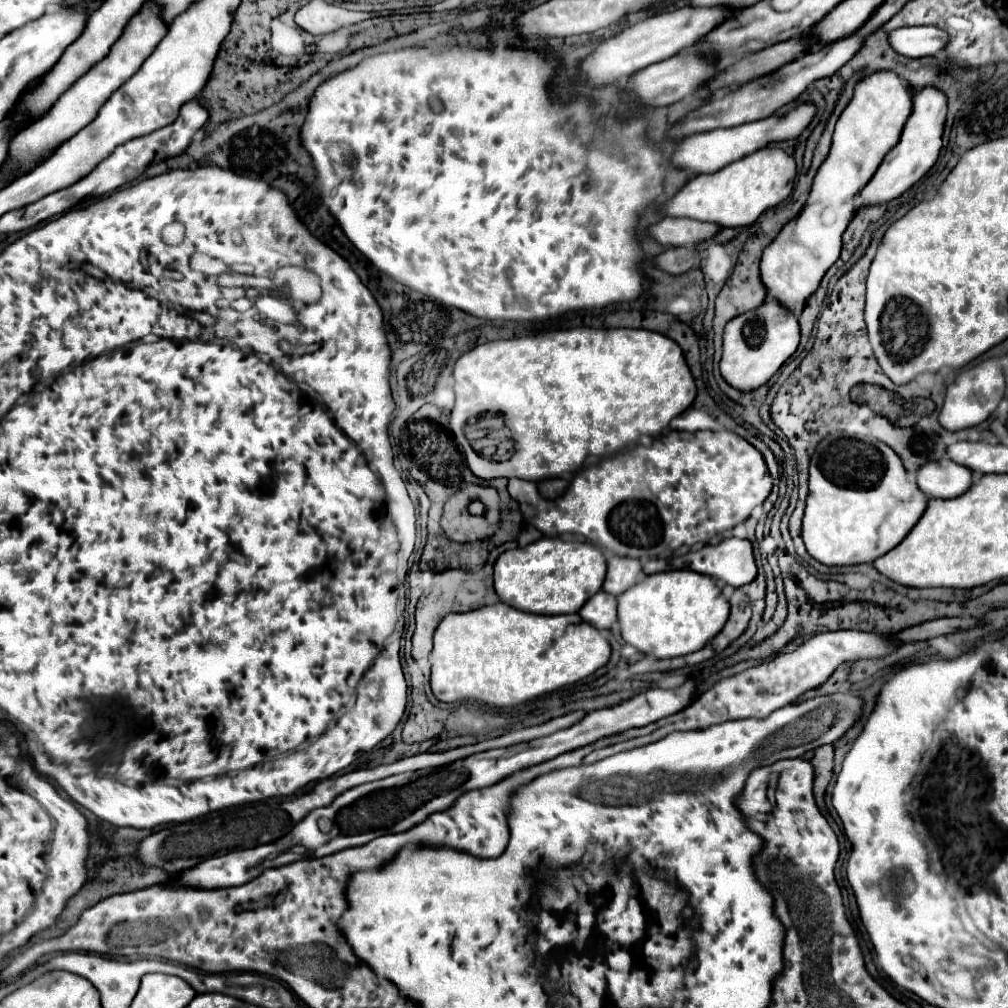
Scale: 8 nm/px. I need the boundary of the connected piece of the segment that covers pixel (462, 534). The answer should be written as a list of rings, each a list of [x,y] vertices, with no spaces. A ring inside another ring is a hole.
[[[469,483],[461,487],[445,503],[445,511],[441,517],[441,529],[445,531],[445,535],[459,543],[487,539],[495,533],[497,525],[499,525],[499,495],[491,485]],[[475,499],[479,499],[485,505],[483,515],[471,515],[467,511],[469,503]]]

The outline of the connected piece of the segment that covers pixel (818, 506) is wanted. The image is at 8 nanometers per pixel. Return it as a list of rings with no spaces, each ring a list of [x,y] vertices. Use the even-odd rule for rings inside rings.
[[[847,435],[823,439],[809,465],[809,497],[803,515],[803,541],[813,559],[823,565],[871,563],[899,545],[927,507],[927,495],[901,465],[897,453],[881,441],[859,441]]]

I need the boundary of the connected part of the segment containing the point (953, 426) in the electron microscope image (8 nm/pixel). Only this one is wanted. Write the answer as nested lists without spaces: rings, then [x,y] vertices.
[[[987,359],[973,369],[961,371],[957,379],[947,387],[945,403],[939,411],[939,425],[945,427],[947,431],[975,427],[985,419],[989,419],[989,415],[995,411],[1003,395],[1005,395],[1005,379],[1003,379],[1003,371],[997,365],[997,359]]]

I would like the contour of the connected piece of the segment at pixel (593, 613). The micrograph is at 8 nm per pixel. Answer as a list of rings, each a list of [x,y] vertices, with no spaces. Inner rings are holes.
[[[597,591],[579,609],[579,615],[597,629],[609,629],[617,621],[617,599],[605,591]]]

